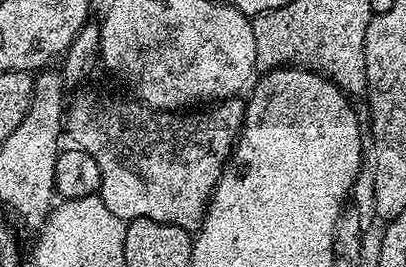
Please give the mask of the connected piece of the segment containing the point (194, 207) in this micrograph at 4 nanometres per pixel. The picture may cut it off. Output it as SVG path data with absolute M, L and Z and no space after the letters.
M86 90L76 93L72 97L76 97L72 102L70 99L69 105L65 110L65 130L69 138L71 134L72 140L75 141L72 143L78 149L89 152L89 156L93 156L93 160L97 160L97 168L101 168L101 184L99 185L97 197L105 204L105 208L109 208L109 212L113 212L113 216L124 220L148 218L149 220L180 226L188 232L198 231L199 227L203 225L204 216L207 214L207 203L211 200L211 193L215 190L219 177L221 177L223 169L227 166L227 161L231 159L231 152L235 149L235 142L239 138L239 130L243 127L244 99L239 96L224 98L208 105L206 108L195 108L190 112L168 112L166 110L152 110L151 107L144 106L135 100L122 102L119 98L106 98L103 94L94 94L93 91Z

